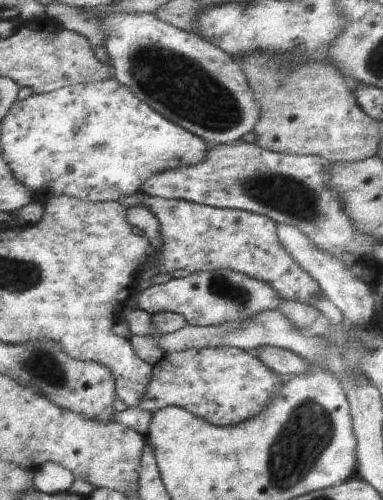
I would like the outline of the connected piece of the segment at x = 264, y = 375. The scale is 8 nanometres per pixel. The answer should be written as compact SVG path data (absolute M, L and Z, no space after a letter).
M238 347L184 349L169 353L152 367L144 401L138 406L151 415L161 408L182 407L217 427L257 417L270 406L281 381L263 362Z

